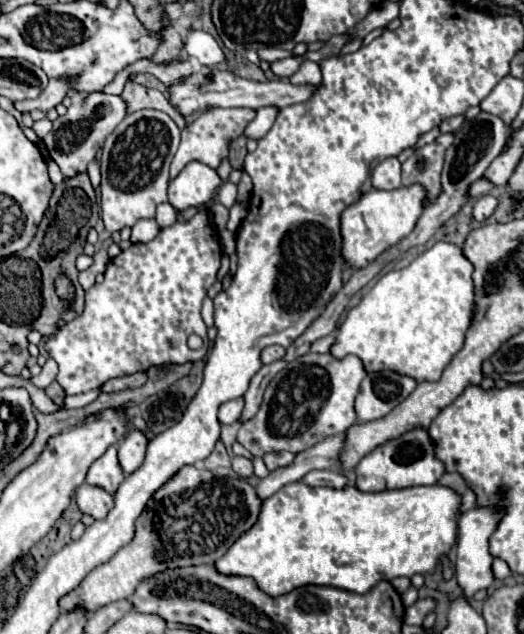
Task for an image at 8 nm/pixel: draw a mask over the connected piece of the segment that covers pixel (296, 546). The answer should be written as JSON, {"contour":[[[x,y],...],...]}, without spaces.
{"contour":[[[293,482],[263,502],[261,518],[257,518],[253,530],[241,534],[225,556],[215,562],[215,568],[225,576],[253,578],[257,588],[271,598],[289,594],[307,584],[365,594],[381,580],[393,580],[397,576],[411,578],[413,574],[431,572],[437,566],[439,556],[447,554],[455,542],[459,504],[461,500],[451,488],[437,484],[365,494],[355,486],[333,490]]]}

